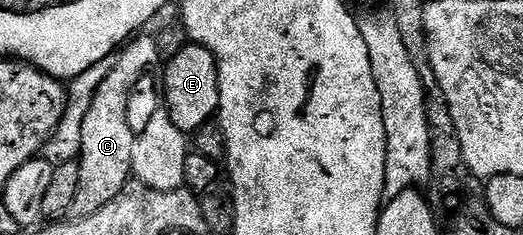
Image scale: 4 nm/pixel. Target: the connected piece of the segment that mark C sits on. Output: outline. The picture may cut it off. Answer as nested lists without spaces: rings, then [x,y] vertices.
[[[134,37],[120,51],[121,59],[116,59],[113,71],[106,76],[103,84],[99,84],[95,100],[91,102],[91,112],[87,112],[87,120],[83,120],[79,192],[73,205],[74,215],[84,216],[99,212],[99,208],[103,208],[107,200],[115,200],[115,196],[119,196],[119,192],[131,181],[135,126],[133,130],[129,123],[129,97],[132,96],[133,89],[140,84],[141,77],[161,62],[156,37],[141,37]]]

